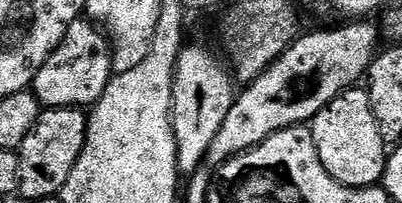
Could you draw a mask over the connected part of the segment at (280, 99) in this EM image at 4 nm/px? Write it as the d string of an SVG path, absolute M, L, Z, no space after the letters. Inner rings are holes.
M357 19L354 25L345 25L342 29L321 29L318 33L306 32L298 36L293 46L278 61L271 63L263 75L244 86L245 89L236 94L231 111L227 111L227 119L223 119L223 127L219 127L219 135L215 135L215 143L209 148L208 164L220 167L233 157L255 148L271 135L289 129L293 125L305 125L312 122L313 116L331 99L335 99L343 91L354 88L357 81L368 74L374 57L379 52L379 29L372 25L372 20ZM315 75L318 88L313 96L302 104L290 105L286 102L290 80L297 77Z

